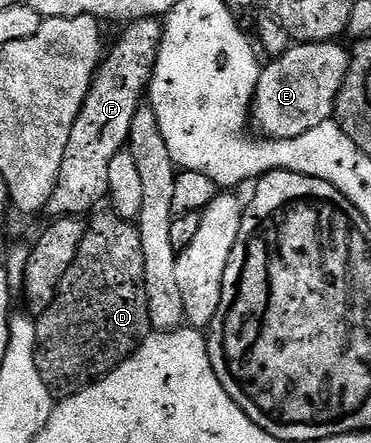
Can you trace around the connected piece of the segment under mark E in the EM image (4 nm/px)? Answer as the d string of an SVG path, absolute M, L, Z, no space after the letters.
M339 42L302 43L288 48L285 55L271 60L261 70L260 80L256 86L256 96L252 99L250 119L261 127L263 134L269 139L293 139L302 137L302 133L310 133L318 125L329 122L336 110L336 98L342 89L342 81L348 72L350 51L347 46L339 47Z

